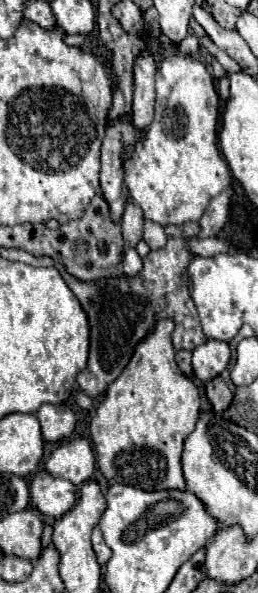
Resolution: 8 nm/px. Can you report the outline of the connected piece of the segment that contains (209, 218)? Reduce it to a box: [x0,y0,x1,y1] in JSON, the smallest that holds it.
[197,189,233,237]

